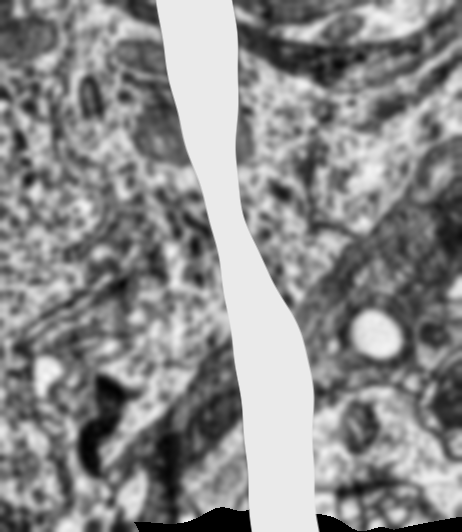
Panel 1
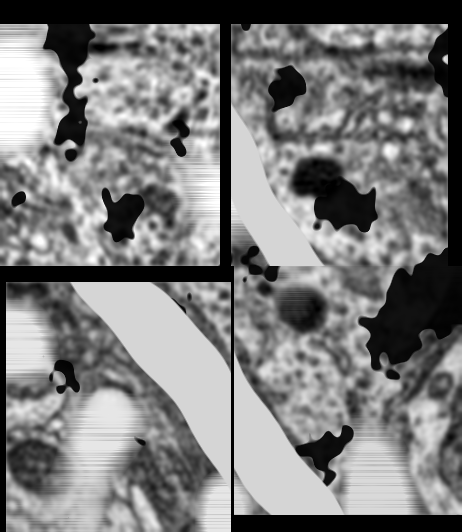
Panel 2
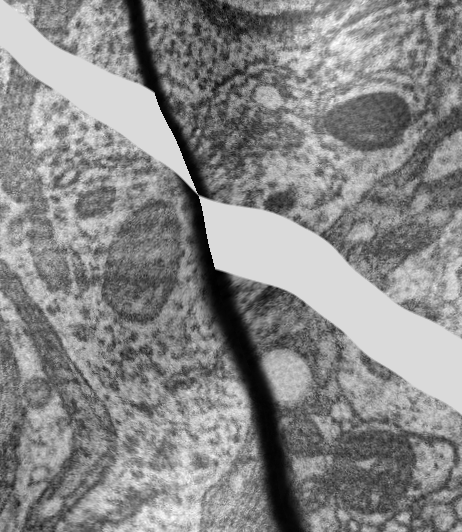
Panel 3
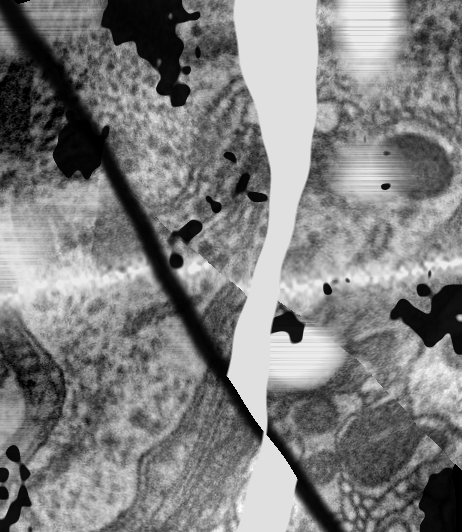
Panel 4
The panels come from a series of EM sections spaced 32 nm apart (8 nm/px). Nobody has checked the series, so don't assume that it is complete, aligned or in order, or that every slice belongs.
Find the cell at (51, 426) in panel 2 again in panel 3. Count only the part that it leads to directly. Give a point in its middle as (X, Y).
(341, 410)

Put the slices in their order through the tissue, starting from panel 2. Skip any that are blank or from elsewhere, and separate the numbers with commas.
2, 1, 4, 3

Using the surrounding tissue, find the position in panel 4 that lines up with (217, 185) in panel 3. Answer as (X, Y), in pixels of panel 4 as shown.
(216, 229)

